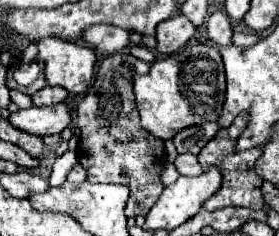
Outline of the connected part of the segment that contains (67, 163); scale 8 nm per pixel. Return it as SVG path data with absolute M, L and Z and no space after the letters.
M66 151L64 155L56 157L54 167L52 167L52 175L50 175L50 181L48 181L48 183L50 183L50 185L60 185L60 183L64 183L68 171L70 171L76 163L78 163L78 159L76 159L76 153L72 153L72 151Z

